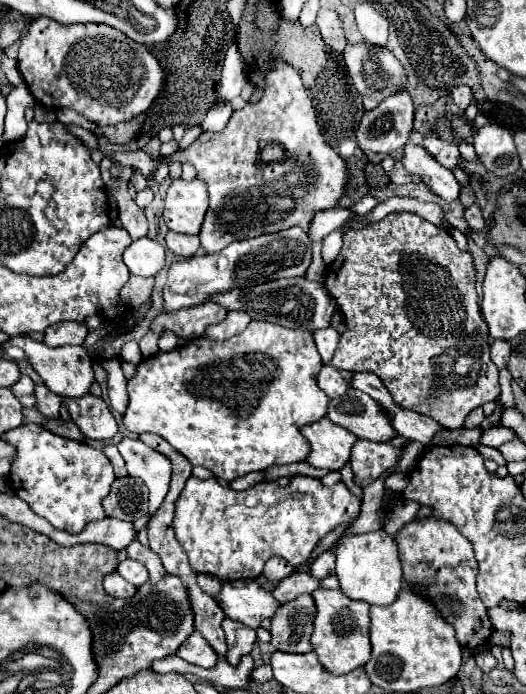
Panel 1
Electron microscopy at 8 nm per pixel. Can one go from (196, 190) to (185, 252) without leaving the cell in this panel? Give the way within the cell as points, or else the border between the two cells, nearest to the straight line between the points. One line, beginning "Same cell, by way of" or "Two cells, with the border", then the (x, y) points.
Two cells, with the border (170, 230), (173, 230), (174, 232), (181, 232), (184, 234), (199, 235)

